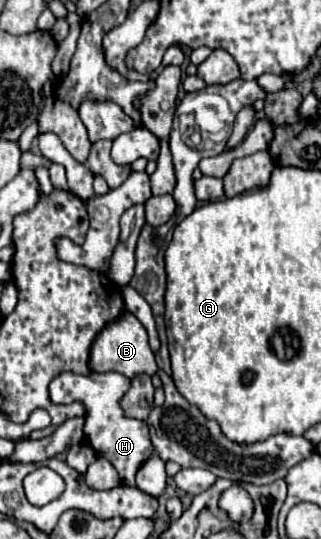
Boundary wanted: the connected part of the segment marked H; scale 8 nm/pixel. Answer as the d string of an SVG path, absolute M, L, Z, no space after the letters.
M64 372L56 376L50 384L50 398L56 404L68 404L68 402L80 402L84 404L84 434L90 440L92 448L98 456L106 458L118 472L124 484L136 486L134 474L138 466L152 456L154 446L150 442L150 432L144 420L130 420L122 414L120 398L130 388L130 378L118 372L90 372L86 376Z

